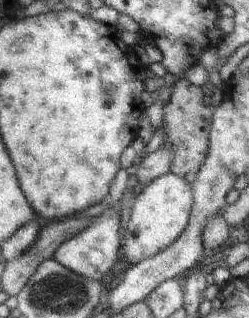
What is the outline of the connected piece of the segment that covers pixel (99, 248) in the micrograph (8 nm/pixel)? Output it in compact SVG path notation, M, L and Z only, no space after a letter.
M110 204L109 208L95 217L90 225L86 225L79 233L65 240L53 252L52 258L80 276L102 282L101 280L112 270L112 266L118 260L118 250L120 250L118 231L120 227L120 217Z

